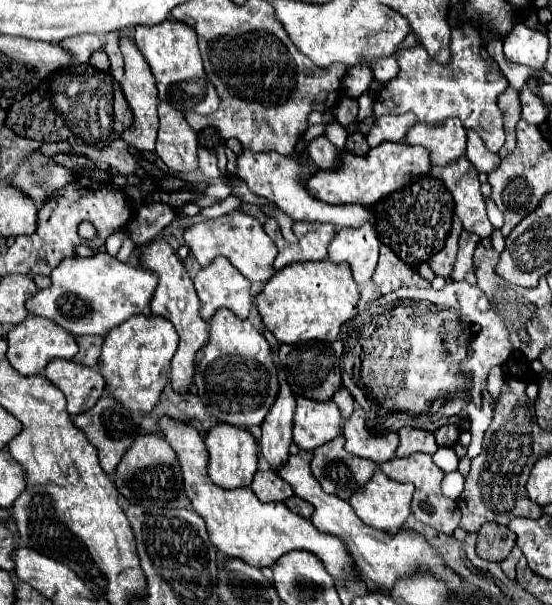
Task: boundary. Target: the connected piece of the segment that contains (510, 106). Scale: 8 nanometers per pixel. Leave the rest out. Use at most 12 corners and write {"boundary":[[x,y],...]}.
{"boundary":[[508,87],[498,105],[504,113],[506,143],[500,157],[516,145],[514,127],[520,121],[520,91]]}

